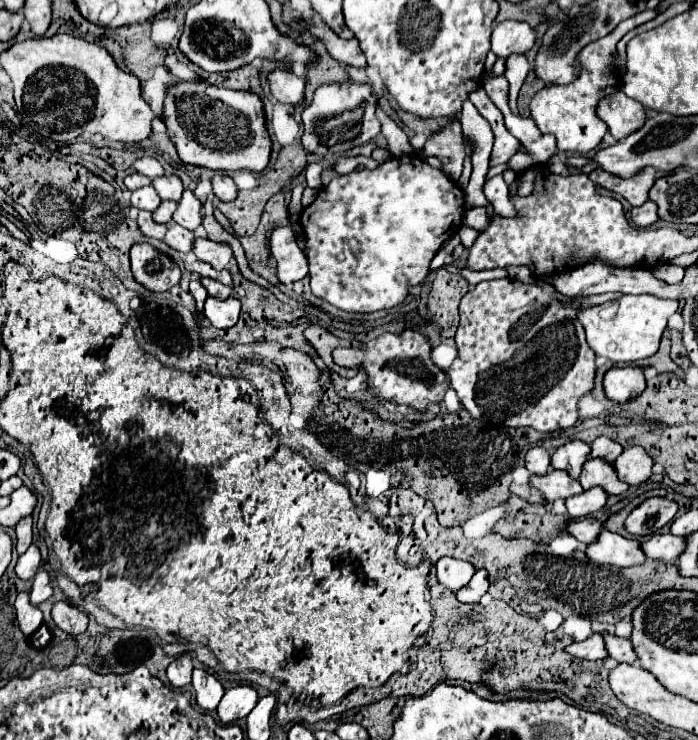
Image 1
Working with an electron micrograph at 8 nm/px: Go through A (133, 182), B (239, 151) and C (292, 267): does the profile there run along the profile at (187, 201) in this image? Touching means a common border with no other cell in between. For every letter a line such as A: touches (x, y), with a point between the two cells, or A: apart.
A: apart
B: apart
C: apart

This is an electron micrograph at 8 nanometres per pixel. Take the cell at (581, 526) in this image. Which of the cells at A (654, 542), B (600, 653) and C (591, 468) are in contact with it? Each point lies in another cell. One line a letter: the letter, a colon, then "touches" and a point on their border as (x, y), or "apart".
A: apart
B: apart
C: apart

